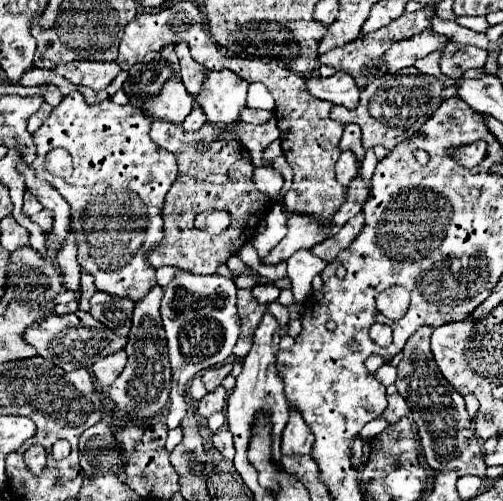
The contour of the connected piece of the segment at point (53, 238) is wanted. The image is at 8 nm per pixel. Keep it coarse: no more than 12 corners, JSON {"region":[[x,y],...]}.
{"region":[[20,163],[18,173],[26,189],[54,211],[54,229],[46,235],[48,253],[54,255],[70,223],[68,201],[36,177],[30,165]]}

